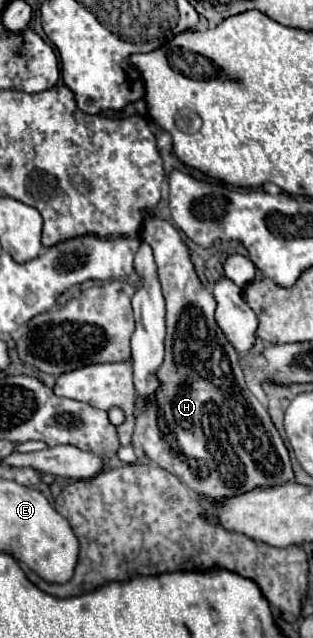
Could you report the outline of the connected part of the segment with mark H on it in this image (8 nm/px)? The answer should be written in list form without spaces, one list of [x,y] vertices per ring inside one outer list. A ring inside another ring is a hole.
[[[146,218],[140,228],[140,238],[150,244],[156,264],[160,268],[160,282],[166,298],[166,356],[158,370],[160,388],[150,400],[136,402],[136,428],[132,446],[144,450],[144,454],[164,470],[170,470],[180,478],[194,494],[206,494],[206,498],[230,498],[230,494],[242,494],[254,490],[254,486],[282,486],[294,478],[288,450],[270,420],[266,406],[248,390],[244,372],[238,362],[234,346],[222,334],[214,320],[216,302],[206,290],[190,262],[188,248],[172,224],[162,218]]]

